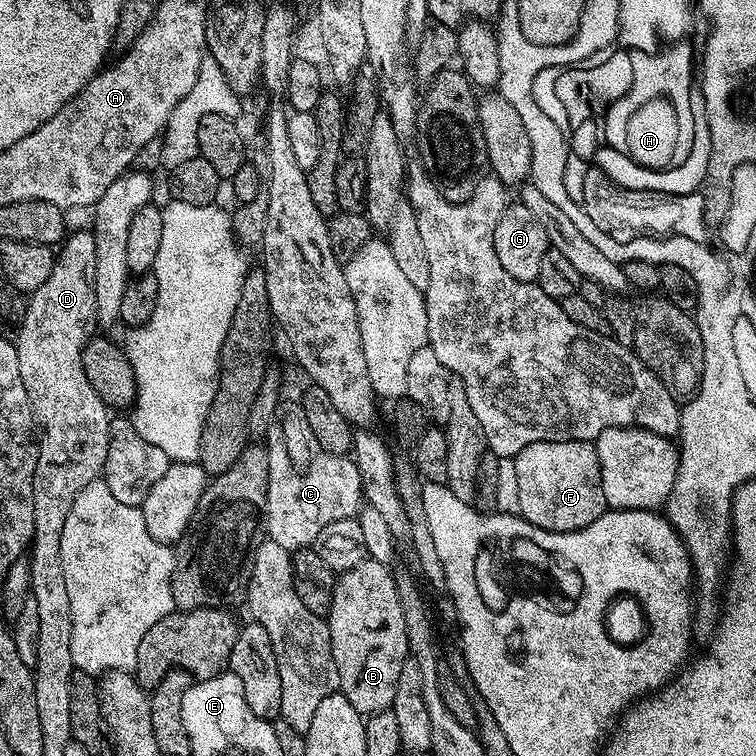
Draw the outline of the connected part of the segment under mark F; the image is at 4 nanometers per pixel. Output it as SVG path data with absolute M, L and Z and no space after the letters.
M591 440L534 442L514 457L518 474L519 515L551 532L577 532L594 522L608 508L602 494L602 474Z

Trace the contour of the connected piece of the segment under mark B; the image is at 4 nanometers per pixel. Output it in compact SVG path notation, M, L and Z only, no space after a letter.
M367 559L339 573L326 617L330 630L330 650L338 666L339 691L343 692L350 706L354 706L354 710L358 710L365 718L391 709L394 690L398 690L398 674L402 674L402 666L410 659L406 642L406 616L402 614L402 602L398 598L396 576L392 570L389 565Z

